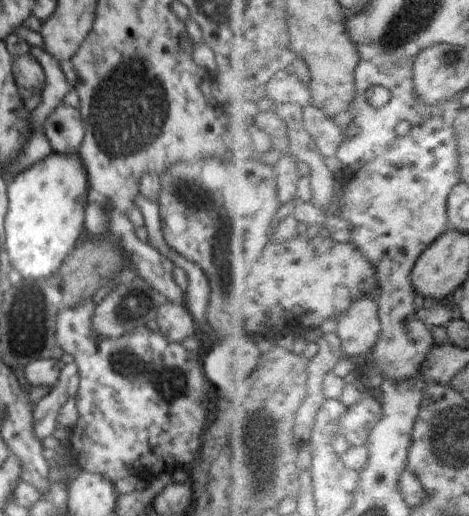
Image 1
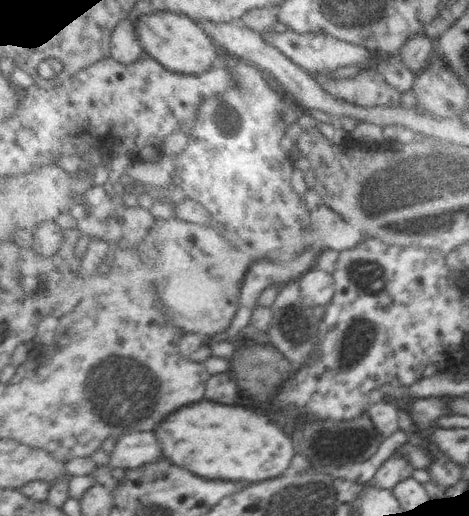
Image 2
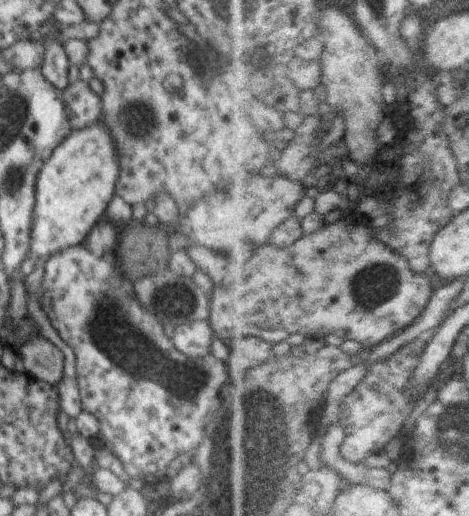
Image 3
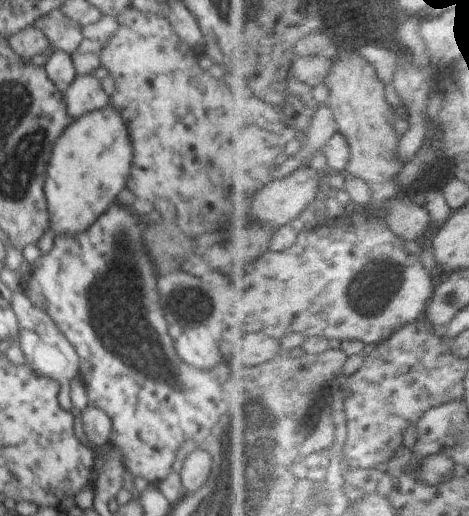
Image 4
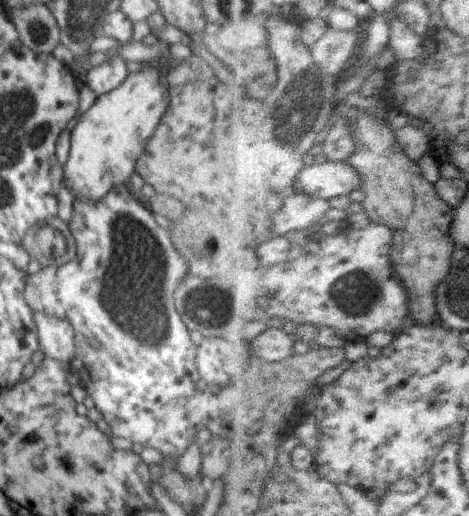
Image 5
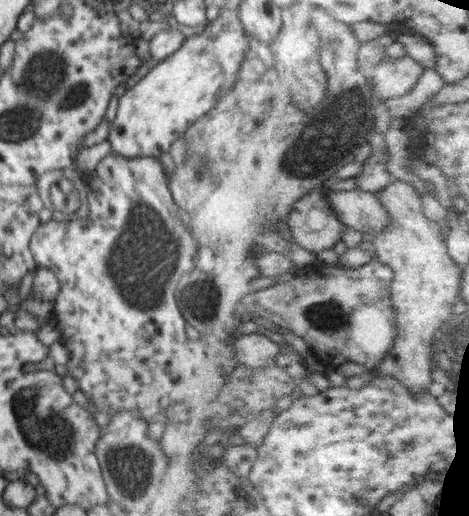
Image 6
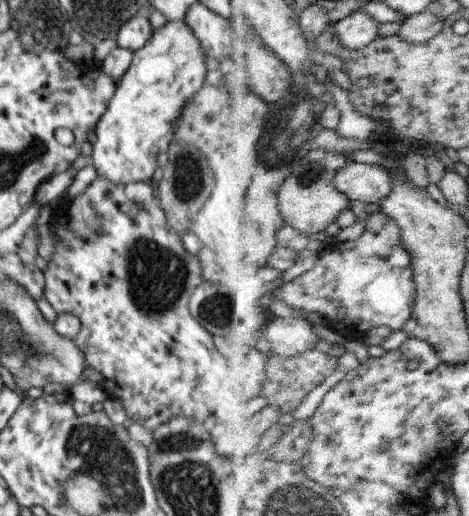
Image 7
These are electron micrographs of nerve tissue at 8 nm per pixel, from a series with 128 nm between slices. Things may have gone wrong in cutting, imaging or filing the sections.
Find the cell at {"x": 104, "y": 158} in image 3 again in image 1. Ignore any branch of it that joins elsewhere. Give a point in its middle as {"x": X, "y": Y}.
{"x": 44, "y": 218}

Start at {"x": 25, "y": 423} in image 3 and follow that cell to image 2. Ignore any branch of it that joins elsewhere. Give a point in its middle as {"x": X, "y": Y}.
{"x": 444, "y": 471}

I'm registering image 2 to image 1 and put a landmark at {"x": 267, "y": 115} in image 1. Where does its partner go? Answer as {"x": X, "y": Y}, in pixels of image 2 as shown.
{"x": 88, "y": 261}

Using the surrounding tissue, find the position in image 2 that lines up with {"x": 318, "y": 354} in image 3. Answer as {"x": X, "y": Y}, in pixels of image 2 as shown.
{"x": 308, "y": 154}

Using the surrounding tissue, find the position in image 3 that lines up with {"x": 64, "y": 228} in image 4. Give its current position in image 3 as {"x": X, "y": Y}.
{"x": 64, "y": 228}

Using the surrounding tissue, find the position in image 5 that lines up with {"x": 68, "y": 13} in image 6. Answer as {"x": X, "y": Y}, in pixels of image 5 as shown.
{"x": 10, "y": 64}

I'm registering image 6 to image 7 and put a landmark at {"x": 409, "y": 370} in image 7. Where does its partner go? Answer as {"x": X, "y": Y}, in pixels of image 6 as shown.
{"x": 374, "y": 411}

